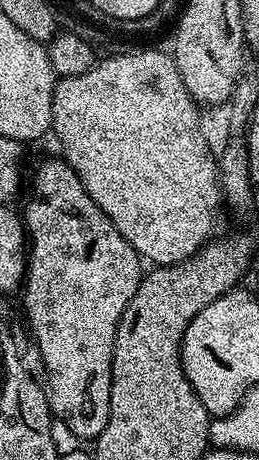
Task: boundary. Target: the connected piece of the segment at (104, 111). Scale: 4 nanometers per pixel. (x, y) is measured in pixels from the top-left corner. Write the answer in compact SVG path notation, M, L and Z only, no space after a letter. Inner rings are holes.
M148 49L136 53L122 53L119 57L106 57L95 63L84 75L72 75L55 80L54 94L52 95L51 119L53 121L53 136L58 136L58 141L62 144L61 156L76 171L80 183L84 183L84 191L92 195L96 207L112 219L112 223L124 235L124 239L138 252L139 258L160 265L178 265L184 259L198 252L207 241L215 236L214 228L218 225L218 220L222 217L224 210L224 198L222 187L218 176L218 163L216 153L210 150L210 145L206 142L206 133L202 130L202 121L198 118L199 106L192 99L188 87L184 87L184 79L180 79L180 71L176 67L173 56L169 52Z

